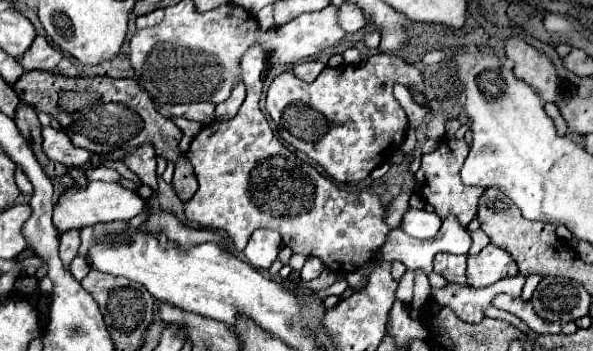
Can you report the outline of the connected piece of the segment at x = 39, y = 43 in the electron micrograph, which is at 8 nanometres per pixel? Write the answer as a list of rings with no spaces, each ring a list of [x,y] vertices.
[[[36,36],[30,50],[16,58],[24,70],[54,70],[56,64],[62,60],[62,54],[54,50],[46,38]]]

